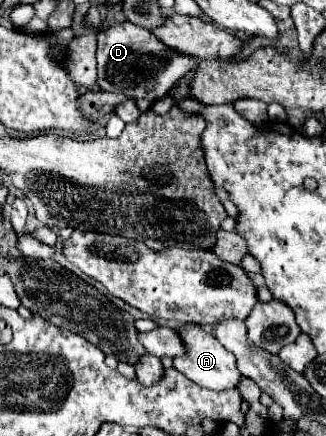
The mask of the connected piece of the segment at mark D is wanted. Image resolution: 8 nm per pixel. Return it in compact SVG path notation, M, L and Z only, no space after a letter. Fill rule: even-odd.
M128 21L110 25L98 31L98 87L108 93L122 93L142 109L142 113L156 101L162 99L172 85L184 77L196 63L196 59L180 55L160 43L150 31L136 27Z

